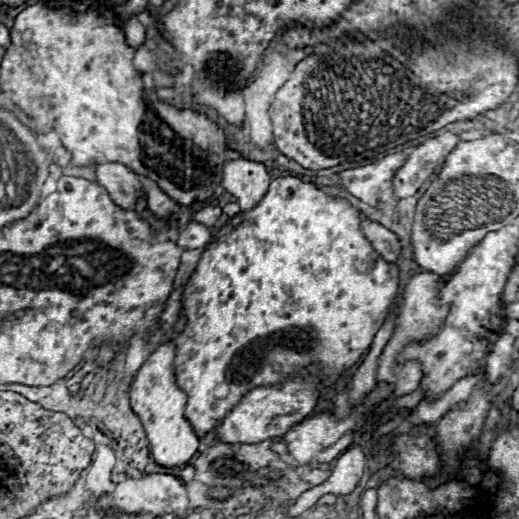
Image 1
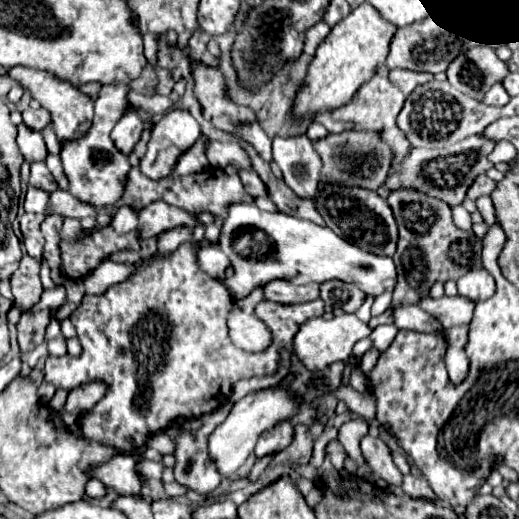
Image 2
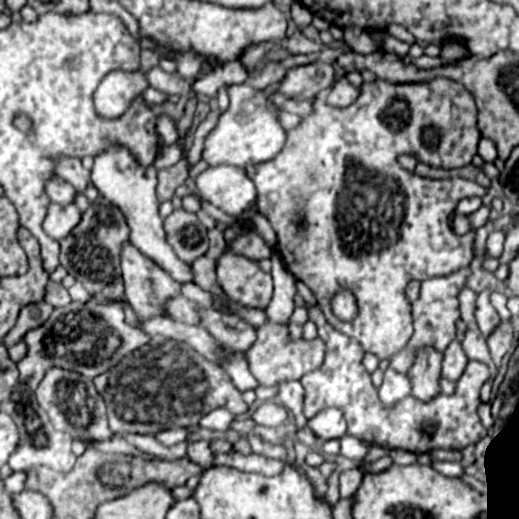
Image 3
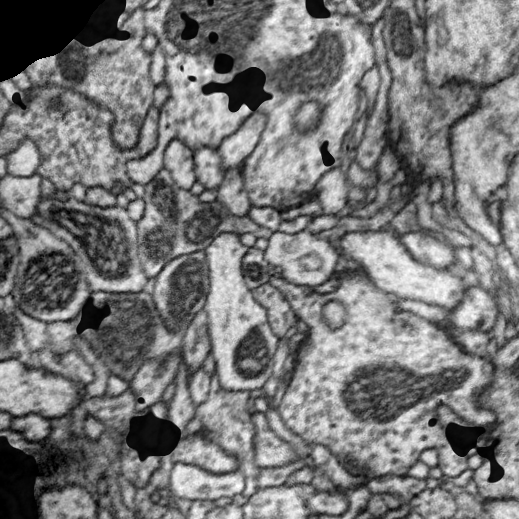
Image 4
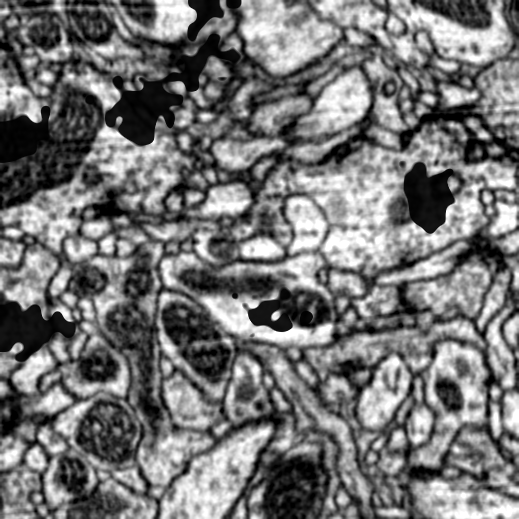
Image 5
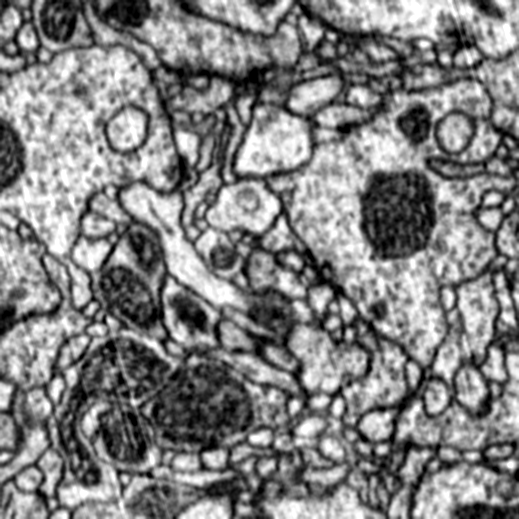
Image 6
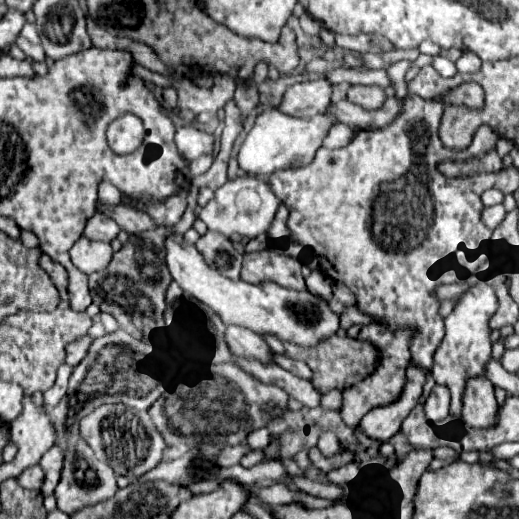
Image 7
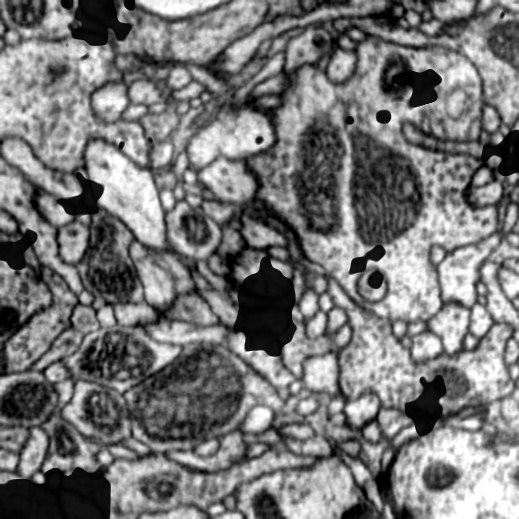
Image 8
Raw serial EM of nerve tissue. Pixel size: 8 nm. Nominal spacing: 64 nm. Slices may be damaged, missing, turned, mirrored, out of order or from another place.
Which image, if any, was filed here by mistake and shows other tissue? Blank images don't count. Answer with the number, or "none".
1

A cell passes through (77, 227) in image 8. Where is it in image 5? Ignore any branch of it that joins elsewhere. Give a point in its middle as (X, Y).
(77, 250)

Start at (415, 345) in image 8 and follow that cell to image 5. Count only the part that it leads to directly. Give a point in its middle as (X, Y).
(418, 429)

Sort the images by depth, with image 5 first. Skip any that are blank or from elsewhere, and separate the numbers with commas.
5, 2, 4, 7, 6, 3, 8

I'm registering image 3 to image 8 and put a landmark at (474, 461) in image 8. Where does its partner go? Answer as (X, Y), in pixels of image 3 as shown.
(442, 506)

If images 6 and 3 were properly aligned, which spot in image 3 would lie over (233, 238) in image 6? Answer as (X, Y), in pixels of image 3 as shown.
(205, 221)

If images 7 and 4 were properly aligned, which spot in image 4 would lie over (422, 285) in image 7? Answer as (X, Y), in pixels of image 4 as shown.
(323, 441)

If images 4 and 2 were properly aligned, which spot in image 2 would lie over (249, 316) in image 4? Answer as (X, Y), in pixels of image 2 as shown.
(297, 264)

